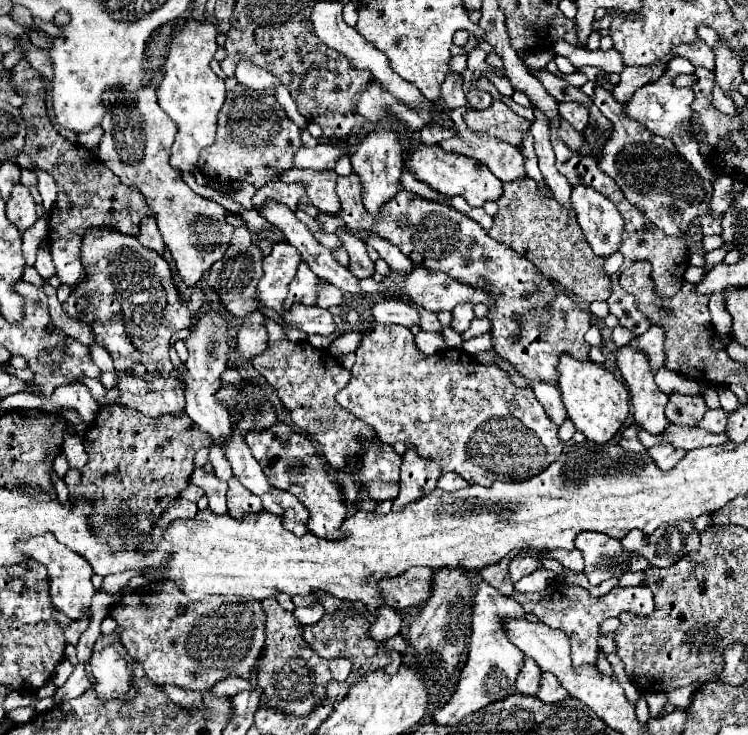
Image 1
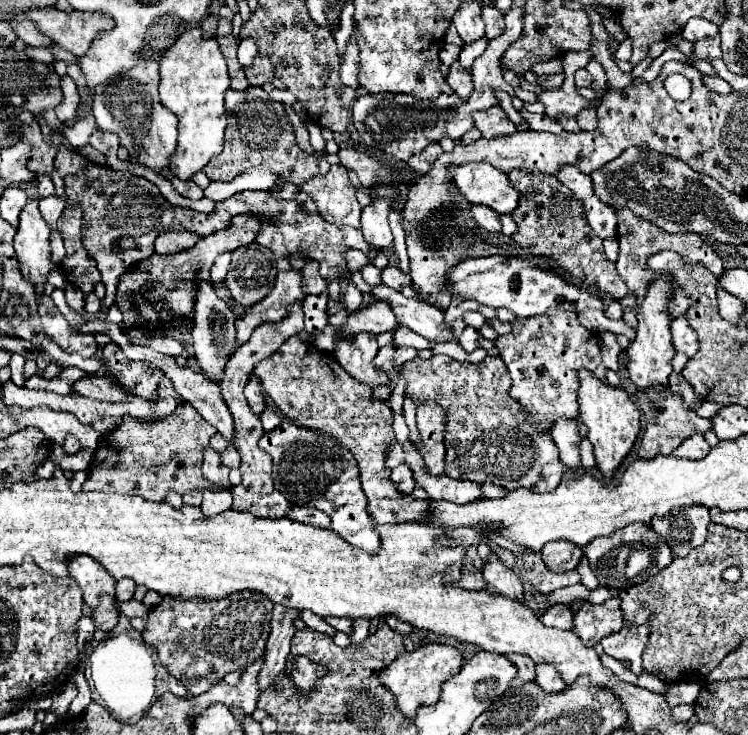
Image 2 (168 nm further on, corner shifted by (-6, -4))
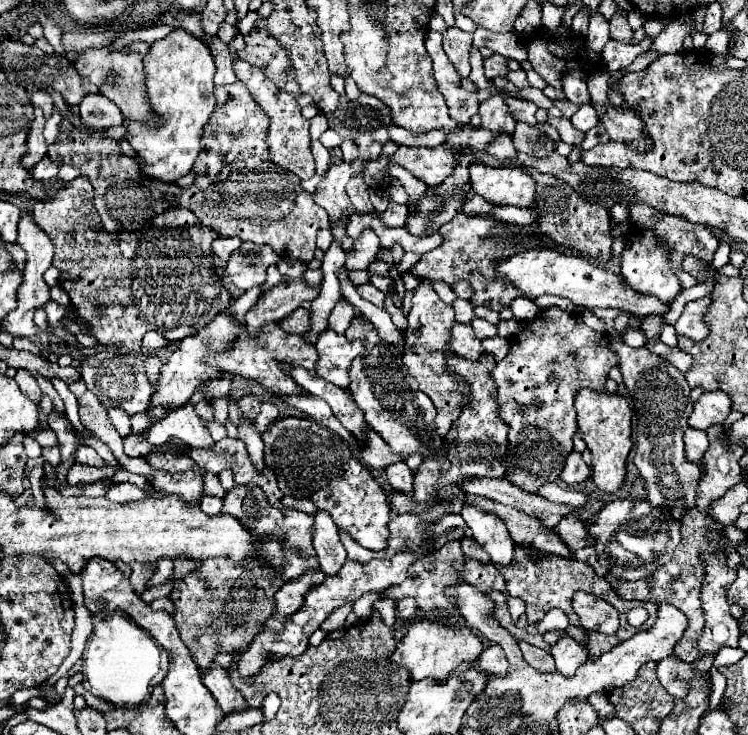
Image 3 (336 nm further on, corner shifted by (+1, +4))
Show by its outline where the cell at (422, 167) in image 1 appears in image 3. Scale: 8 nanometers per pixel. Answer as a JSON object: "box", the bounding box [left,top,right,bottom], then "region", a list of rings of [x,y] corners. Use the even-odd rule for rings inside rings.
{"box":[470,163,536,207],"region":[[[482,163],[470,165],[472,191],[492,205],[536,207],[536,183],[520,169],[494,169]]]}

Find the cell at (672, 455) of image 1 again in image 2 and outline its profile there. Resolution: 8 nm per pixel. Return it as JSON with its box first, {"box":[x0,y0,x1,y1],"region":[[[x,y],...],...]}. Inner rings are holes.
{"box":[671,433,709,459],"region":[[[701,433],[685,439],[673,453],[671,457],[679,457],[679,459],[703,459],[707,453],[709,453],[709,445],[707,441],[703,439]]]}

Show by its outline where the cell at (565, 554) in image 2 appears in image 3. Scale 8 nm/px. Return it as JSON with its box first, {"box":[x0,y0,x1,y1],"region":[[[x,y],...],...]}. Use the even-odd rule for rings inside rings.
{"box":[556,515,592,551],"region":[[[570,515],[560,521],[560,525],[556,527],[556,533],[568,545],[568,549],[578,551],[582,547],[592,545],[592,535],[588,535],[588,527],[590,523],[580,523],[580,519]]]}

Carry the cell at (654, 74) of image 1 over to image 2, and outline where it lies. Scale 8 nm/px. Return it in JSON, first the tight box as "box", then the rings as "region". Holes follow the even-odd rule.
{"box":[685,37,721,65],"region":[[[707,37],[707,39],[699,39],[693,43],[693,53],[689,57],[685,57],[685,63],[693,65],[697,61],[715,61],[721,57],[721,49],[719,49],[719,37]]]}

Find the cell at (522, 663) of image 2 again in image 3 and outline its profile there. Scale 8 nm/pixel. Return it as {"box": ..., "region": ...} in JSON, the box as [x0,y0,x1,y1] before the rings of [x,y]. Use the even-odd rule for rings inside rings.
{"box":[478,645,508,675],"region":[[[490,645],[484,649],[484,653],[478,659],[478,667],[484,673],[492,673],[492,675],[504,675],[508,671],[508,661],[504,657],[504,651],[500,645]]]}

